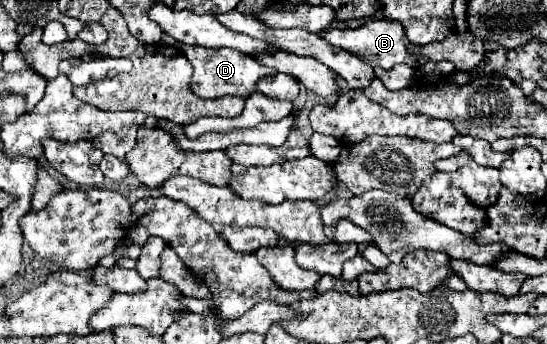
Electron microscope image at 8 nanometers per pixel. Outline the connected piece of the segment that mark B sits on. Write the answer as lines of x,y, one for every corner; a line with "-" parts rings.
372,20
372,22
366,22
362,24
360,28
344,28
344,30
338,30
338,28
330,28
324,38
332,44
332,46
338,46
342,50
348,50
350,54
358,56
360,60
364,60
366,64
370,64
372,68
380,66
380,68
386,68
390,70
392,66
404,62
404,56
408,54
414,54
414,48
419,48
408,40
404,33
404,26
396,20

